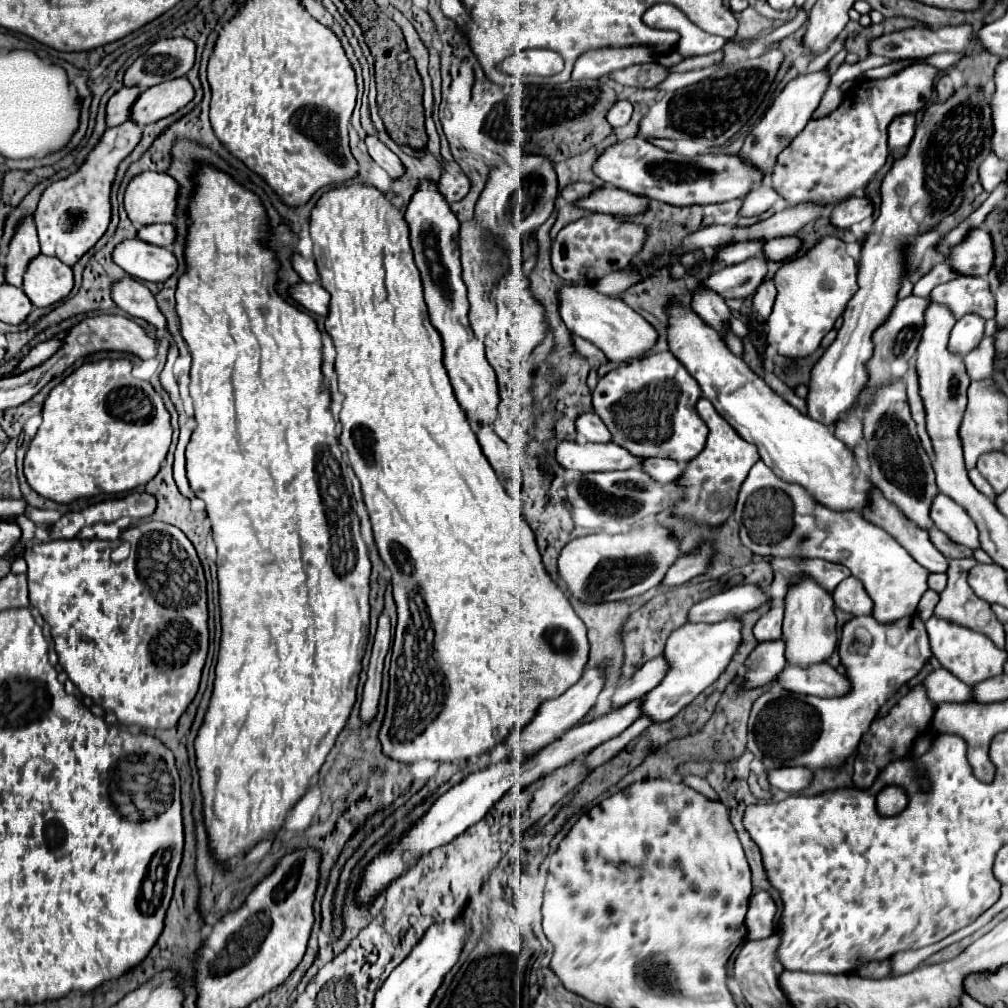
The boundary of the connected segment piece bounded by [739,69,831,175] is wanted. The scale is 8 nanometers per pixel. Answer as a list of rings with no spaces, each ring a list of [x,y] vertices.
[[[821,69],[821,71],[815,71],[815,73],[807,73],[807,75],[797,75],[793,81],[789,81],[785,85],[785,89],[775,97],[773,105],[763,115],[763,119],[747,135],[747,139],[743,143],[743,149],[739,153],[745,159],[749,159],[753,165],[757,165],[761,171],[765,171],[765,175],[771,175],[777,155],[791,143],[791,139],[799,131],[803,131],[803,127],[811,119],[813,111],[819,107],[819,101],[823,99],[825,91],[829,89],[829,83],[831,83],[831,75],[829,75],[827,69]]]

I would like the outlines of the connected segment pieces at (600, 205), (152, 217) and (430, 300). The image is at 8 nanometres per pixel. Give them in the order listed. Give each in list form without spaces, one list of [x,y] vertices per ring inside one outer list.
[[[605,187],[605,189],[591,193],[589,197],[583,197],[577,205],[585,207],[589,211],[595,211],[595,213],[637,215],[647,209],[647,203],[649,203],[647,197],[633,195],[623,189],[615,189],[615,187]]]
[[[145,171],[125,191],[125,211],[135,227],[173,223],[177,219],[179,183],[167,173]]]
[[[423,179],[413,197],[411,203],[407,205],[405,211],[405,221],[409,225],[409,239],[411,239],[411,247],[413,247],[413,255],[415,255],[415,263],[417,269],[421,271],[421,281],[423,281],[423,289],[425,289],[425,303],[429,307],[429,317],[431,317],[431,325],[435,325],[435,329],[439,331],[441,339],[443,339],[443,363],[445,369],[449,373],[451,385],[455,389],[457,401],[459,405],[467,411],[467,417],[473,413],[477,415],[477,419],[469,421],[479,421],[483,417],[483,411],[491,415],[491,409],[499,405],[499,395],[497,395],[497,381],[495,381],[495,371],[491,369],[491,365],[485,359],[485,349],[483,343],[479,343],[479,339],[475,339],[475,335],[471,335],[471,325],[469,325],[469,301],[467,301],[467,287],[461,279],[461,265],[459,265],[459,243],[457,243],[457,231],[459,231],[459,221],[453,215],[449,203],[443,199],[443,195],[439,195],[439,187],[435,181],[431,179]]]

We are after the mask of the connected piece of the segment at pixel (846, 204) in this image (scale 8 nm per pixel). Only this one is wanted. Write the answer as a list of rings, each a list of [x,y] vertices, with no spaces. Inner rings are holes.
[[[849,197],[833,207],[829,221],[831,221],[831,225],[835,225],[839,229],[847,229],[853,223],[863,221],[871,213],[873,213],[873,205],[869,205],[867,197]]]

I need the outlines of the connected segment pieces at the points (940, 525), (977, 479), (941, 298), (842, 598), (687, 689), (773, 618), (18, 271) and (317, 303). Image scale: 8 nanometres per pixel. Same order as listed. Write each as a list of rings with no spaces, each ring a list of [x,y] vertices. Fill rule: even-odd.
[[[939,493],[933,499],[931,519],[933,523],[937,523],[937,529],[941,529],[951,541],[965,545],[973,551],[979,549],[979,539],[977,539],[977,529],[973,525],[973,519],[967,515],[967,511],[961,505],[957,505],[947,495]]]
[[[971,469],[971,471],[969,471],[969,479],[971,479],[971,483],[973,483],[983,495],[987,495],[989,499],[995,499],[995,493],[993,493],[991,485],[983,479],[983,476],[977,471],[977,469]]]
[[[957,277],[937,285],[931,291],[931,301],[943,303],[955,315],[955,319],[961,319],[967,313],[981,315],[983,319],[995,317],[993,295],[987,281],[981,277]]]
[[[847,577],[837,585],[833,591],[835,607],[839,607],[845,613],[851,613],[853,617],[859,615],[871,615],[871,599],[865,593],[863,585],[855,577]]]
[[[727,619],[715,625],[687,623],[675,629],[669,635],[663,653],[667,661],[667,673],[663,681],[643,697],[641,715],[649,717],[653,723],[661,723],[675,717],[683,707],[687,707],[707,685],[711,685],[725,671],[739,641],[741,641],[741,623],[737,619]]]
[[[773,605],[753,627],[753,635],[757,641],[775,641],[781,639],[781,623],[783,623],[783,607]]]
[[[31,217],[23,219],[21,225],[15,231],[15,237],[9,245],[9,255],[7,255],[7,271],[5,271],[5,281],[21,287],[23,285],[23,275],[27,271],[27,263],[39,255],[39,241],[37,241],[37,231],[35,223]]]
[[[299,281],[299,283],[291,285],[287,289],[287,293],[297,305],[301,305],[309,313],[315,313],[321,317],[325,317],[329,313],[329,293],[321,285]]]

